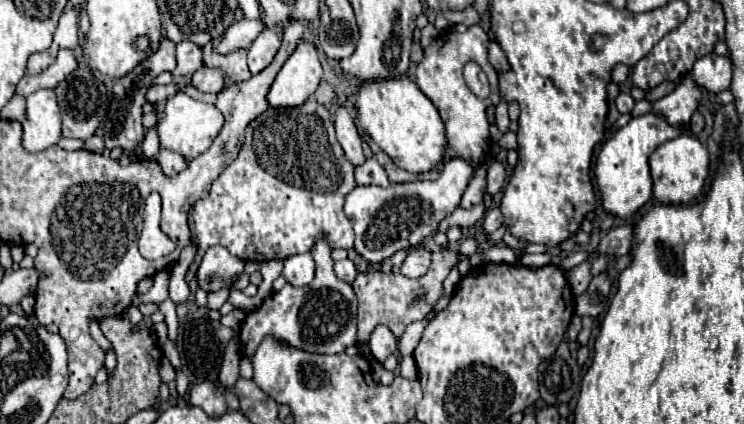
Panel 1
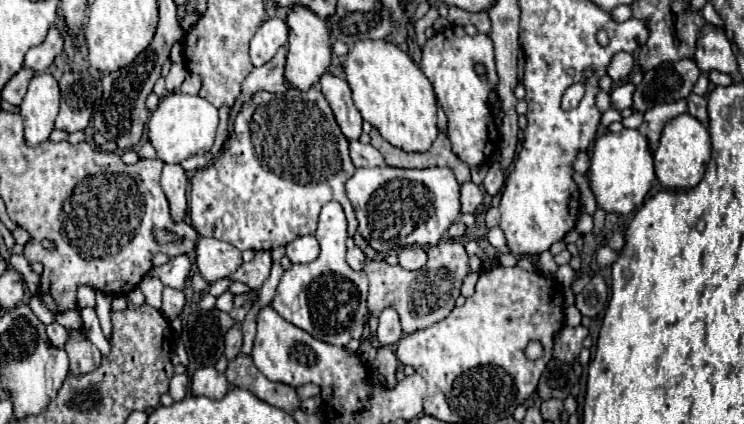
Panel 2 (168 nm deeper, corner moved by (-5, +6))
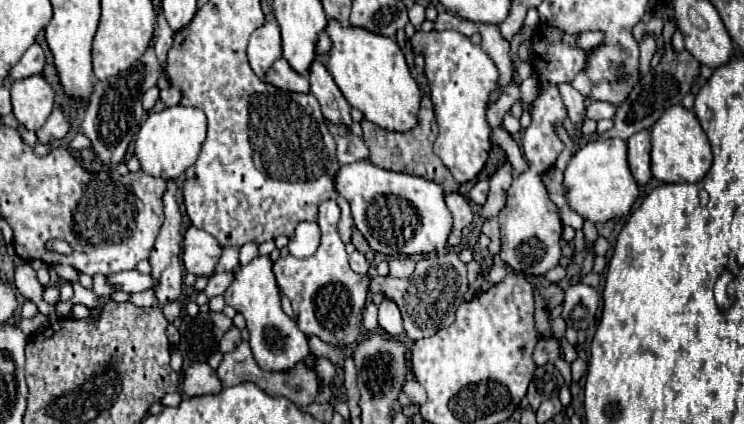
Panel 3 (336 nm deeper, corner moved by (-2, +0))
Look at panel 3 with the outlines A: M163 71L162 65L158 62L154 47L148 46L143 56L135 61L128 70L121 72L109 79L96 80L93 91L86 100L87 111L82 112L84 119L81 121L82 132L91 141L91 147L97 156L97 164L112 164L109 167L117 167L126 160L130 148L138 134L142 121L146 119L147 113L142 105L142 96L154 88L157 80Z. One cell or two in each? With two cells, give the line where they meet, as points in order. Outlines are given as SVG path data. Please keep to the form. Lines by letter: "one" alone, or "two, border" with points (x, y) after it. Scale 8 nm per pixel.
A: one

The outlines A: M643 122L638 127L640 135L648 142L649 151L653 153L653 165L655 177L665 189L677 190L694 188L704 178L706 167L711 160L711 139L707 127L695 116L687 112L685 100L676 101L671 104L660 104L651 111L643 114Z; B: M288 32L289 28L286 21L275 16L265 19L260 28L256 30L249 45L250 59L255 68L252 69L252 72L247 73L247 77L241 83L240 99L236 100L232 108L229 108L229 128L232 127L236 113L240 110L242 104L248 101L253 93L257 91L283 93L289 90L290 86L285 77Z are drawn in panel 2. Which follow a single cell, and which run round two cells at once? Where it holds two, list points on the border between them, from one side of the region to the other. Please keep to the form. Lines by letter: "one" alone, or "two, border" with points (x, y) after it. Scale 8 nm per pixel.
A: two, border (686, 112), (684, 111), (673, 116), (663, 126), (655, 150), (652, 152)
B: two, border (286, 45), (284, 44), (267, 62), (255, 67)

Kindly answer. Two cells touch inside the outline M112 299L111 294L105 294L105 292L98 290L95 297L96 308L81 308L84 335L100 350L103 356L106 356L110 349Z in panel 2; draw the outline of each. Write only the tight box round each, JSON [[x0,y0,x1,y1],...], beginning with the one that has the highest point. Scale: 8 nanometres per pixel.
[[95,290,113,339],[81,307,110,356]]

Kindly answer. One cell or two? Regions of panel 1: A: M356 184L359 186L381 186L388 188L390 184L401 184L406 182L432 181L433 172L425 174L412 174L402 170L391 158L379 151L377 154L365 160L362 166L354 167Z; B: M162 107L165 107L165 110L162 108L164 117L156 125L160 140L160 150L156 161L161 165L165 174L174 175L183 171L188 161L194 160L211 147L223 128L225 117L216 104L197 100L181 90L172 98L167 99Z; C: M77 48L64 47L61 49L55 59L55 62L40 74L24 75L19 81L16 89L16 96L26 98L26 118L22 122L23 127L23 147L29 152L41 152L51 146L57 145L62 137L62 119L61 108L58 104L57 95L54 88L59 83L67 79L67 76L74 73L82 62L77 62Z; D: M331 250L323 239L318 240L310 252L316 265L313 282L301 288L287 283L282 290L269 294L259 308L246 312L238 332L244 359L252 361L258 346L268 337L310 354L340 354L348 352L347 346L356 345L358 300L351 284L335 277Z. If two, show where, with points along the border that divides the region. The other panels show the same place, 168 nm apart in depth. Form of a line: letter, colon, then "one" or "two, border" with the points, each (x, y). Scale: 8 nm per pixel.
A: two, border (375, 156), (383, 169), (392, 182)
B: two, border (160, 148), (167, 147), (178, 151), (187, 161)
C: two, border (53, 89), (37, 89), (24, 97)
D: one

